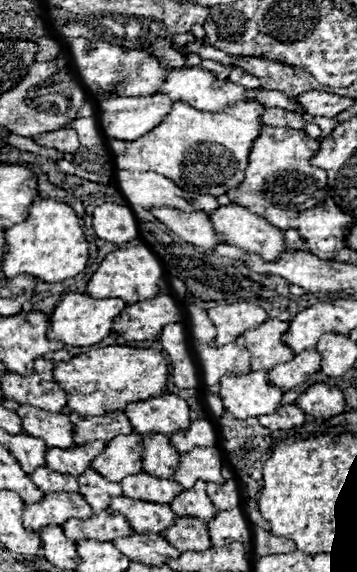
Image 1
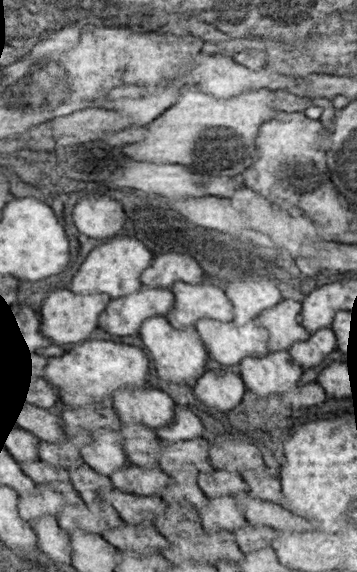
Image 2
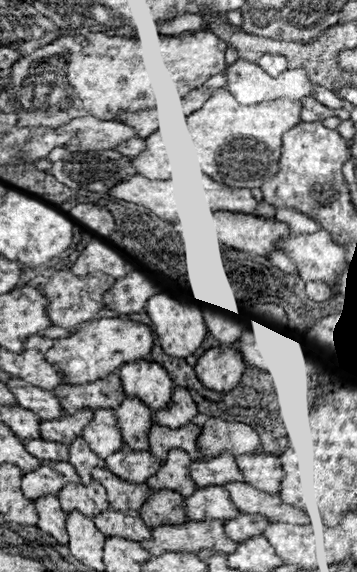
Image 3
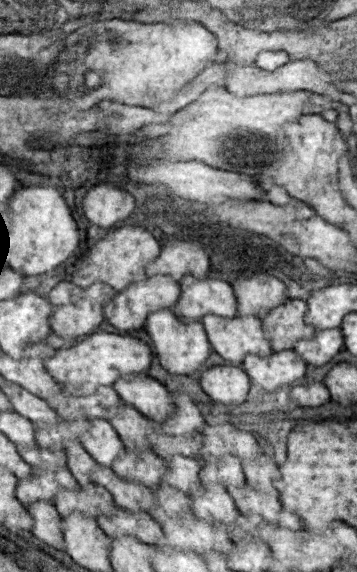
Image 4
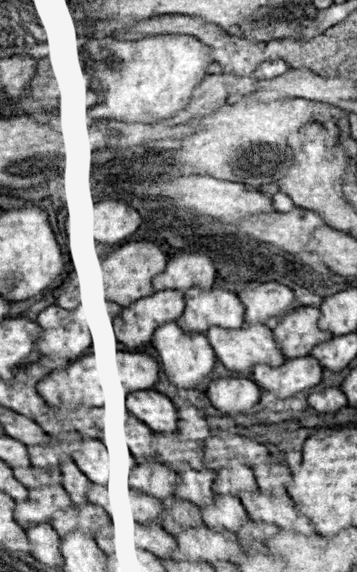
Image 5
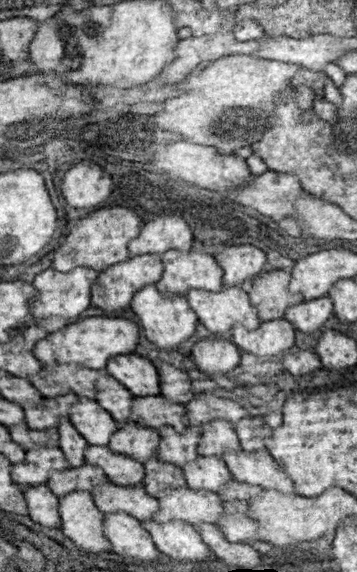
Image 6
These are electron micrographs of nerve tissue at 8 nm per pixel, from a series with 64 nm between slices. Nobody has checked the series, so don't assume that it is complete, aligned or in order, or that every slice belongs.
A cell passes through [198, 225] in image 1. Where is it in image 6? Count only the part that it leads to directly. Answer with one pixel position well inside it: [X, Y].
[274, 194]

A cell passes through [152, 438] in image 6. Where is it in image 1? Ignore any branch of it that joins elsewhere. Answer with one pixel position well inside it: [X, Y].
[143, 487]

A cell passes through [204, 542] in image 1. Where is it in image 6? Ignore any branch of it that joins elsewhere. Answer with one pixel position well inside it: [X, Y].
[159, 475]

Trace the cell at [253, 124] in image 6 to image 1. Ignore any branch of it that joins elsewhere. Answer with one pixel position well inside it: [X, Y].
[201, 153]

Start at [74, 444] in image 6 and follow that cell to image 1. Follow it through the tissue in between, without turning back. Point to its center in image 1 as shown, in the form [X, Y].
[99, 491]

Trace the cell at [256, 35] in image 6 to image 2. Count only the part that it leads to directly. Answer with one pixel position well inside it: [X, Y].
[252, 62]

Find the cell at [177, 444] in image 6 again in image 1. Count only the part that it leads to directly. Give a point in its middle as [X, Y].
[194, 502]

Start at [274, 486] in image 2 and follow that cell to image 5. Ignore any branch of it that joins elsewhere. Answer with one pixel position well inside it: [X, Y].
[273, 477]

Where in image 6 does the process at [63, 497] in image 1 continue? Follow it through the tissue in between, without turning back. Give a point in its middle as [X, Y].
[38, 463]

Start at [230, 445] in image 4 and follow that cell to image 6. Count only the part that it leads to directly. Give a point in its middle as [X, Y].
[205, 407]

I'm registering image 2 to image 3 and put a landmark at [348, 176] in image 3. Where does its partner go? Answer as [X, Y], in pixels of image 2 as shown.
[328, 164]

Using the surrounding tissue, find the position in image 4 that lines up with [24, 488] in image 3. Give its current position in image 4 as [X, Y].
[21, 499]

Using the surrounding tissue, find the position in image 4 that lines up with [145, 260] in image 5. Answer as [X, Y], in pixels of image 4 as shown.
[137, 244]

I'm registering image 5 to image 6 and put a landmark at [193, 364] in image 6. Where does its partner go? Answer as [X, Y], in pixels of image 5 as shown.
[209, 400]

